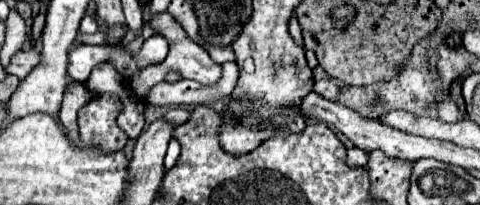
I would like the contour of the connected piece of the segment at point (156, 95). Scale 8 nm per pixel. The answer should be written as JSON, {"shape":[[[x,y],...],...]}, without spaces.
{"shape":[[[226,62],[224,66],[224,76],[218,86],[200,86],[198,82],[192,80],[180,80],[176,84],[160,82],[156,84],[148,96],[146,102],[150,104],[176,104],[176,106],[198,106],[198,104],[212,104],[218,100],[228,102],[230,92],[234,90],[234,84],[238,80],[238,64]]]}

